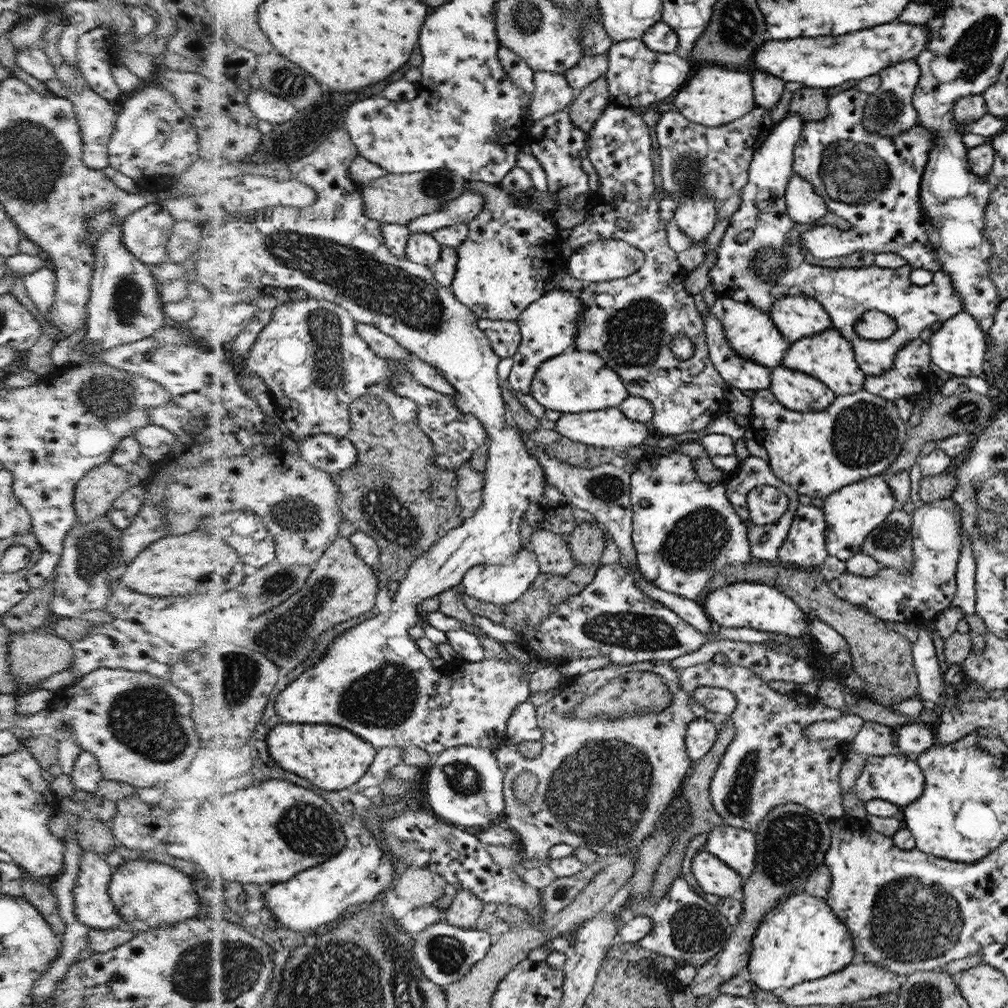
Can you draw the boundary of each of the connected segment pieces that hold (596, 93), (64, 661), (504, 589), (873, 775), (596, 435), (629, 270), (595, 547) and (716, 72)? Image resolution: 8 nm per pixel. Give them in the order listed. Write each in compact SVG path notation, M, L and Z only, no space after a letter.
M604 77L598 78L582 91L576 93L572 104L566 109L570 121L576 129L589 133L590 130L595 128L596 122L600 119L598 114L603 114L602 110L606 106L596 104L594 98L608 98L606 82L608 80Z
M47 629L26 633L12 633L9 643L8 664L11 675L19 686L36 686L52 674L62 672L72 666L73 646L55 632Z
M521 548L516 558L506 565L479 565L468 570L461 582L466 599L475 599L492 605L510 605L523 597L539 576L540 564L536 554L531 549Z
M904 754L888 756L866 756L864 768L855 782L856 796L864 803L872 799L882 799L899 807L911 805L918 800L926 788L926 776L916 762L916 758Z
M602 409L587 413L562 413L556 422L551 424L555 430L572 442L582 443L591 447L604 449L622 449L636 447L648 436L648 424L634 422L619 409Z
M608 238L582 245L566 263L569 275L587 285L634 274L645 263L645 254L627 242Z
M577 523L577 527L567 539L575 565L590 565L598 570L602 565L600 556L606 541L604 528L600 523Z
M718 65L697 70L684 84L683 90L680 90L670 102L679 114L704 127L716 127L739 121L758 106L750 76L733 67L724 69Z

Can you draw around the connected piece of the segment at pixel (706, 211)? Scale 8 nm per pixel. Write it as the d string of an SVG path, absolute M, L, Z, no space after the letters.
M690 196L682 205L678 205L673 218L676 225L680 226L682 233L686 233L693 243L705 240L712 232L718 221L716 213L715 200L713 196Z

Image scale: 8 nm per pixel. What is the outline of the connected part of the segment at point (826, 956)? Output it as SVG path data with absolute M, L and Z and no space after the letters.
M801 892L785 899L782 906L766 914L752 937L751 957L747 964L750 981L763 990L783 991L806 981L827 977L850 965L850 960L855 956L855 944L852 944L854 939L850 938L849 928L838 918L825 899L815 895Z

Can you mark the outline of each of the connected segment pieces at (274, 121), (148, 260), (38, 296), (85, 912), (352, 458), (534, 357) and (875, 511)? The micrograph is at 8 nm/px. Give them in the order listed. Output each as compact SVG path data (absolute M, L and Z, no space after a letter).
M262 86L251 92L249 103L259 120L271 123L273 126L290 122L298 114L298 108L292 102L268 92Z
M153 200L122 220L120 230L124 246L149 266L165 262L169 260L167 244L174 224L166 207Z
M47 267L39 268L34 274L23 277L28 296L46 319L56 298L55 272Z
M82 850L79 875L73 890L74 912L76 918L89 928L116 928L123 920L110 900L109 882L112 870L110 865L98 853Z
M317 434L297 441L302 456L314 466L327 470L329 473L337 475L346 472L348 469L354 469L360 462L358 447L349 436L340 438L329 434Z
M561 288L548 291L548 294L527 306L521 316L515 320L520 327L522 340L518 350L514 353L514 357L512 357L513 368L506 384L509 384L516 393L529 394L531 382L534 380L539 367L550 358L558 357L559 354L574 347L579 320L582 316L583 304L580 303L580 299L573 296L570 291Z
M882 474L843 486L824 500L821 509L825 518L825 545L828 555L843 561L860 553L869 534L896 510L894 494Z

